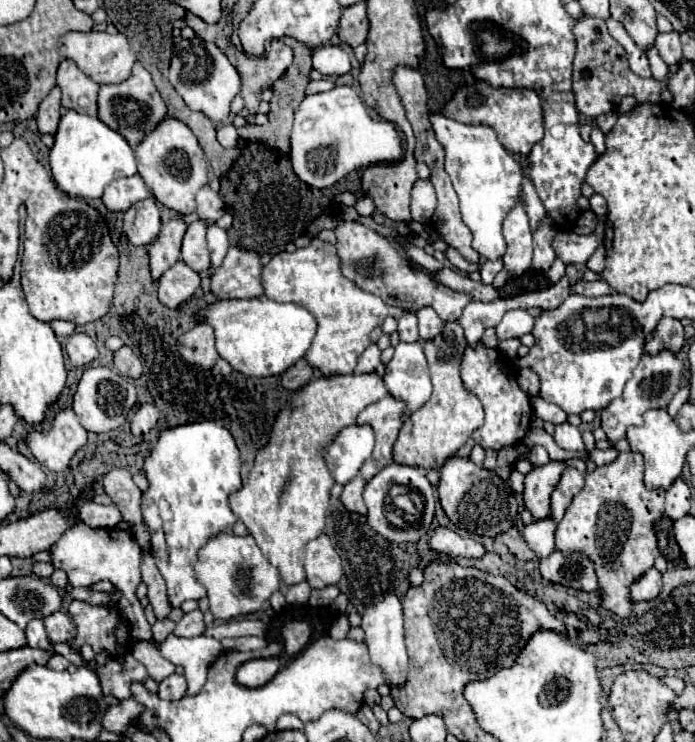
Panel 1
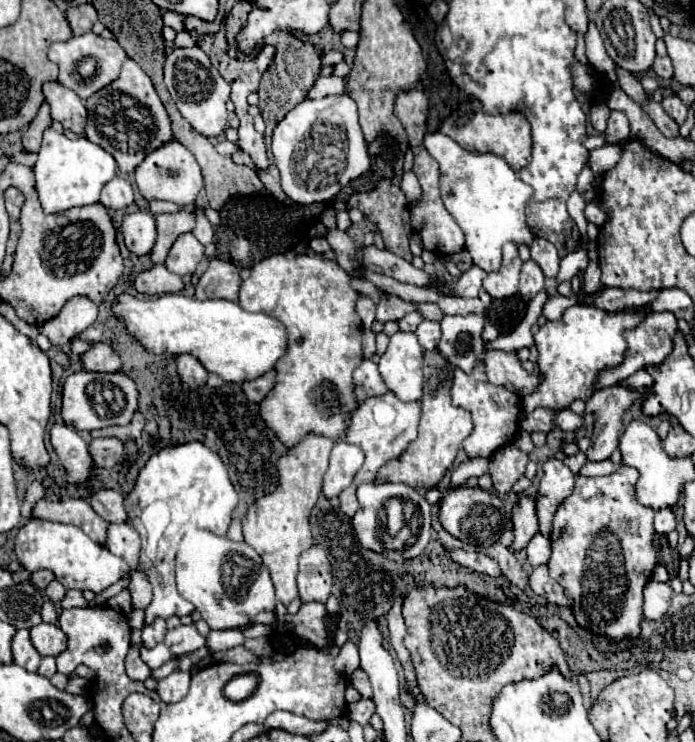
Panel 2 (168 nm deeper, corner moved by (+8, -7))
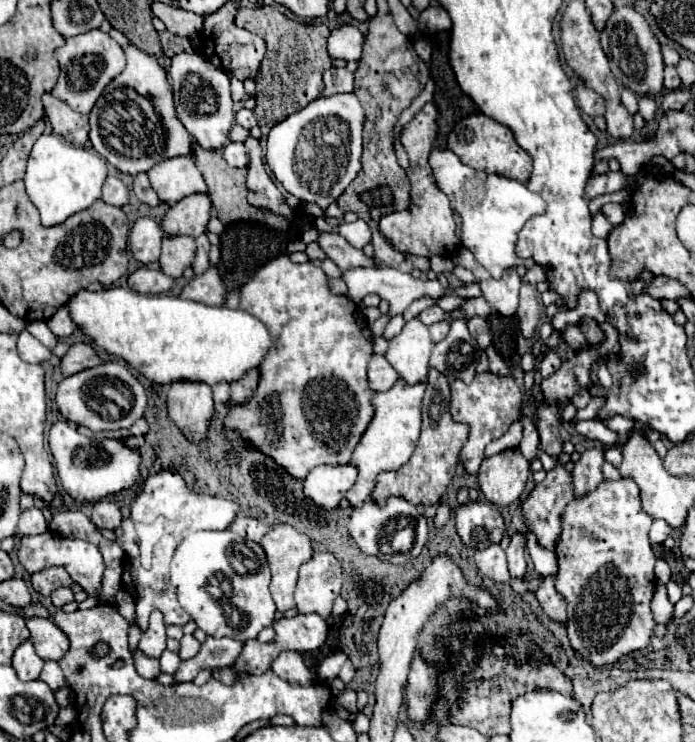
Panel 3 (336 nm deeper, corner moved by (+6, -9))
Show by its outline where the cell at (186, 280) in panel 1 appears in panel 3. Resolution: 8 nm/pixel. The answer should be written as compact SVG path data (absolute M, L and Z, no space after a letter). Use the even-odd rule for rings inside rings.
M141 267L141 269L137 269L135 273L129 275L127 285L129 285L129 289L133 289L137 293L147 293L147 295L151 293L151 295L155 295L155 293L169 291L171 285L173 285L173 279L169 275L165 275L163 271L159 271L159 269Z

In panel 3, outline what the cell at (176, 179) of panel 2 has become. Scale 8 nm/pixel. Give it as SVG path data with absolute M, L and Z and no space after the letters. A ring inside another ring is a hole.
M173 157L161 161L161 165L149 169L147 175L159 199L169 205L175 205L187 195L207 191L205 179L195 165L195 157Z

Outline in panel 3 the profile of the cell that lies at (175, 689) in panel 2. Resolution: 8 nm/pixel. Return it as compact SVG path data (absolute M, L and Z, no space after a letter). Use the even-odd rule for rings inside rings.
M207 637L199 653L181 663L181 669L175 673L175 683L193 681L195 675L203 669L215 671L215 669L231 667L239 659L241 649L243 649L241 641L233 641L229 637L221 637L221 639Z

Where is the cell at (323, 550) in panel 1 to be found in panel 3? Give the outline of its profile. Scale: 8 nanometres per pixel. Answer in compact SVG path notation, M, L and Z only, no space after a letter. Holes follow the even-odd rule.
M313 553L299 569L295 603L299 613L317 613L323 619L331 615L333 601L341 591L341 565L331 553Z

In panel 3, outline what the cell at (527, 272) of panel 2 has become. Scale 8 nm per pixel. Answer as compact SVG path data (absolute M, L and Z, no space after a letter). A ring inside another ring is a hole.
M523 283L521 285L521 299L519 299L519 309L517 309L517 319L519 319L519 329L521 335L531 339L539 327L539 293L533 283Z

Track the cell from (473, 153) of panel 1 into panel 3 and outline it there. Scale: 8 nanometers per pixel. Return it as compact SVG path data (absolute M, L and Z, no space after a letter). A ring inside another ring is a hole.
M435 149L429 157L433 177L437 181L437 187L449 197L451 207L461 215L463 229L461 229L461 245L469 249L475 259L493 275L501 277L505 269L525 265L527 269L533 267L531 259L521 259L515 253L517 235L523 229L523 225L535 217L545 213L547 205L545 201L529 191L523 183L491 175L485 171L475 171L459 161L459 157L449 149Z

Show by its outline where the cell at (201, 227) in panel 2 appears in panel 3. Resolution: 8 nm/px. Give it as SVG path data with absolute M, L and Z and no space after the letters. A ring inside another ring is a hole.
M199 235L195 239L195 243L197 243L197 251L195 251L195 259L193 259L193 269L195 269L195 275L201 275L211 267L211 263L209 263L209 247L211 245L207 241L207 235Z

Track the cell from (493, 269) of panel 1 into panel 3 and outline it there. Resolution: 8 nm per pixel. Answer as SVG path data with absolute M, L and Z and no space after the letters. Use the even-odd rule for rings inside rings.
M355 267L355 269L345 269L341 279L347 283L347 297L354 303L359 304L360 301L370 293L377 293L381 299L385 299L389 303L389 317L401 313L401 311L395 311L395 309L407 309L415 299L419 297L439 297L443 293L453 293L453 295L461 295L461 297L467 297L467 299L473 299L473 297L481 297L481 289L479 285L461 285L461 287L441 287L439 281L421 281L421 279L413 279L413 275L409 273L401 273L399 269L371 269L371 267Z

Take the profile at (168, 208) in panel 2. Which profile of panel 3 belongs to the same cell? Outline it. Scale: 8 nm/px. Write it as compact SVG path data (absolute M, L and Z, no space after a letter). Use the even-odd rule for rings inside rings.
M139 173L135 179L133 179L133 191L137 195L139 201L147 203L147 205L159 205L159 197L155 191L151 191L151 185L149 185L149 177L145 173Z

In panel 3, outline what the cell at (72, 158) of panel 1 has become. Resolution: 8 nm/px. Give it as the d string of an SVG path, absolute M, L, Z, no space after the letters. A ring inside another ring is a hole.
M43 133L27 159L25 189L41 213L43 227L63 223L67 217L91 207L101 197L101 185L107 177L107 163L95 151L75 147L53 133Z

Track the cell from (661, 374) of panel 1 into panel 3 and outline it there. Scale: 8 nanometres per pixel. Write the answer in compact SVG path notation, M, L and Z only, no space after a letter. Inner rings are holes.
M587 449L581 459L573 467L573 489L575 497L585 497L593 489L597 489L603 483L603 449Z

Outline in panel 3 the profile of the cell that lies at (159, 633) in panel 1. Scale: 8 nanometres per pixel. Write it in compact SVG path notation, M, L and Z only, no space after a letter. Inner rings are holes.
M153 611L149 617L149 629L143 633L139 647L147 657L161 657L165 651L165 623L163 623L163 613Z

